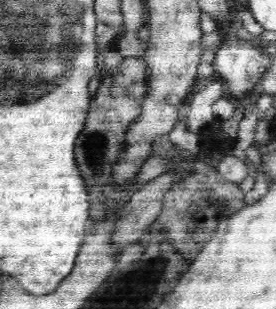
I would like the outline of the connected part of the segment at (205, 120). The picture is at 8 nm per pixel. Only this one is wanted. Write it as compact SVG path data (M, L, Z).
M213 81L197 90L186 108L185 124L189 132L199 134L204 127L209 126L215 118L213 104L225 96L230 98L226 84L220 81Z

